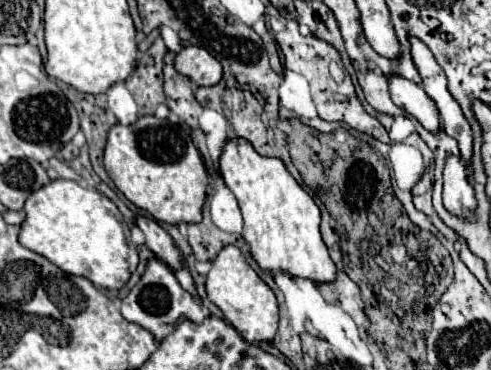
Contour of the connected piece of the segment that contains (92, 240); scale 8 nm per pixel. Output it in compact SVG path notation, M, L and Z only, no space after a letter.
M52 180L46 186L34 190L26 198L24 212L26 212L26 218L18 234L20 244L36 254L42 254L66 274L84 276L98 288L120 290L130 280L132 272L138 266L138 250L136 246L132 246L132 242L128 242L124 234L124 220L120 210L116 208L114 202L110 202L104 194L100 194L94 188L84 188L72 180Z

